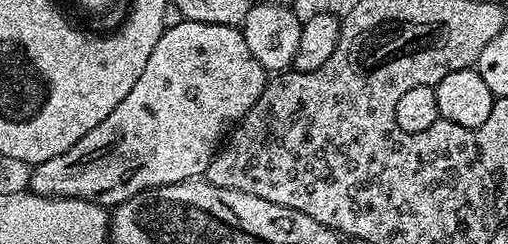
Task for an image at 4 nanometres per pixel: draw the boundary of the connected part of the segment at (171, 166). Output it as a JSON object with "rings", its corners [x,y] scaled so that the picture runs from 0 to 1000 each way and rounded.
{"rings":[[[362,78],[343,115],[323,115],[319,152],[311,152],[311,184],[303,184],[303,217],[295,217],[295,250],[287,250],[287,283],[280,283],[280,316],[272,316],[272,332],[264,332],[264,365],[256,365],[256,381],[224,447],[224,463],[217,463],[217,480],[209,480],[209,496],[185,512],[185,529],[177,529],[177,545],[169,545],[169,561],[161,561],[161,578],[154,578],[144,602],[130,611],[130,627],[122,627],[114,643],[98,643],[98,660],[69,672],[61,689],[63,721],[51,750],[53,779],[61,783],[65,799],[122,816],[167,816],[207,857],[224,857],[234,832],[246,832],[250,816],[260,816],[281,783],[343,758],[368,734],[396,730],[407,705],[413,660],[425,635],[437,574],[470,504],[474,480],[496,443],[500,414],[508,414],[522,336],[520,275],[508,266],[508,250],[500,250],[490,193],[484,189],[480,131],[472,111],[447,111],[445,102],[392,94],[380,78]]]}

